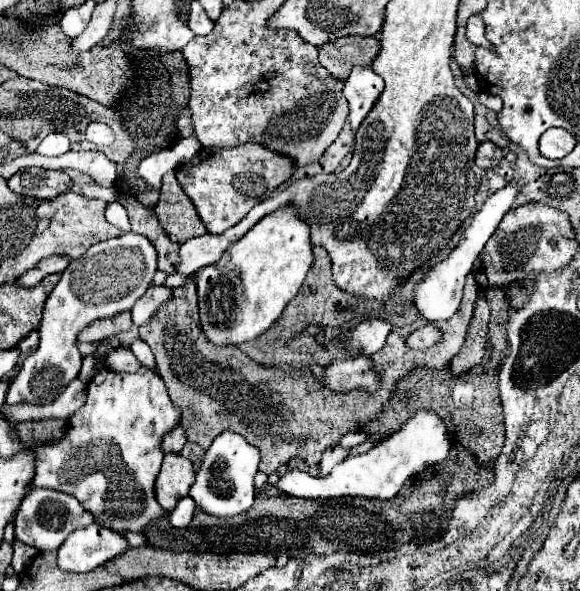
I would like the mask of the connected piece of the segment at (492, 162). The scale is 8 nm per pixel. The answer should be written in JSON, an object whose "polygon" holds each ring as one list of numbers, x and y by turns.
{"polygon":[[491,141,479,143,477,153,475,153,475,165,481,169,495,169,499,165,499,161,503,159,503,149,497,147]]}

